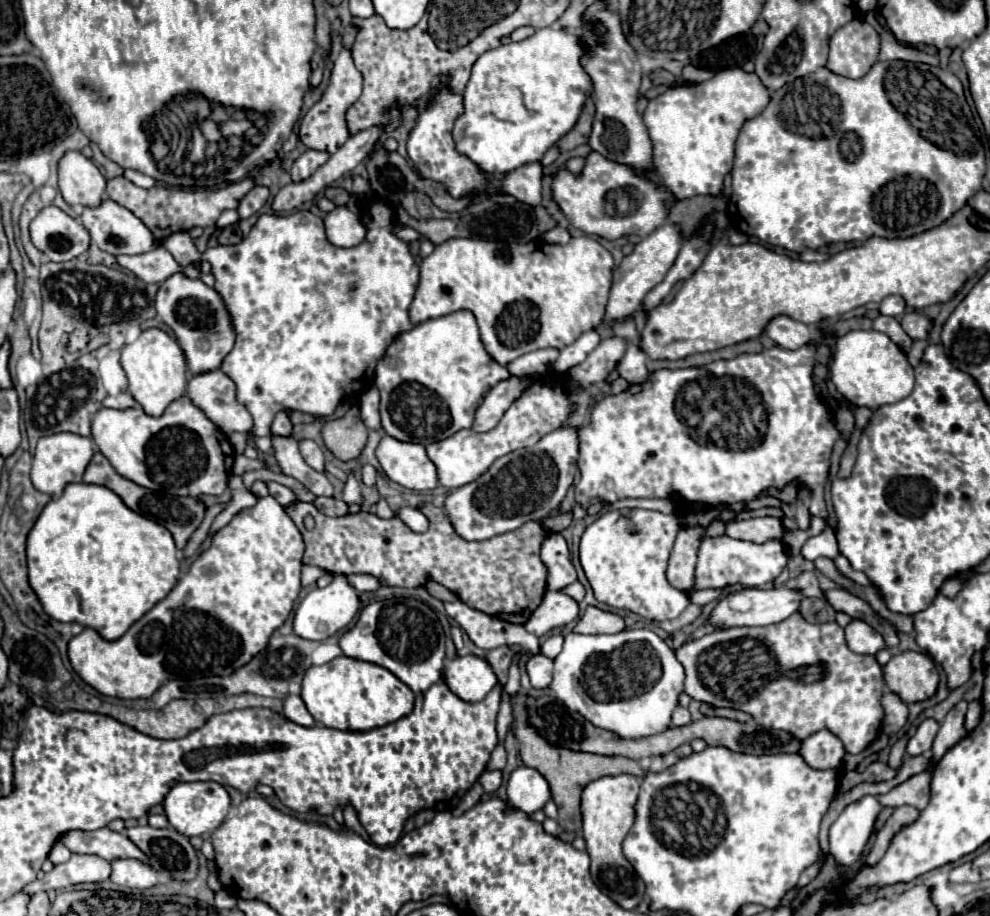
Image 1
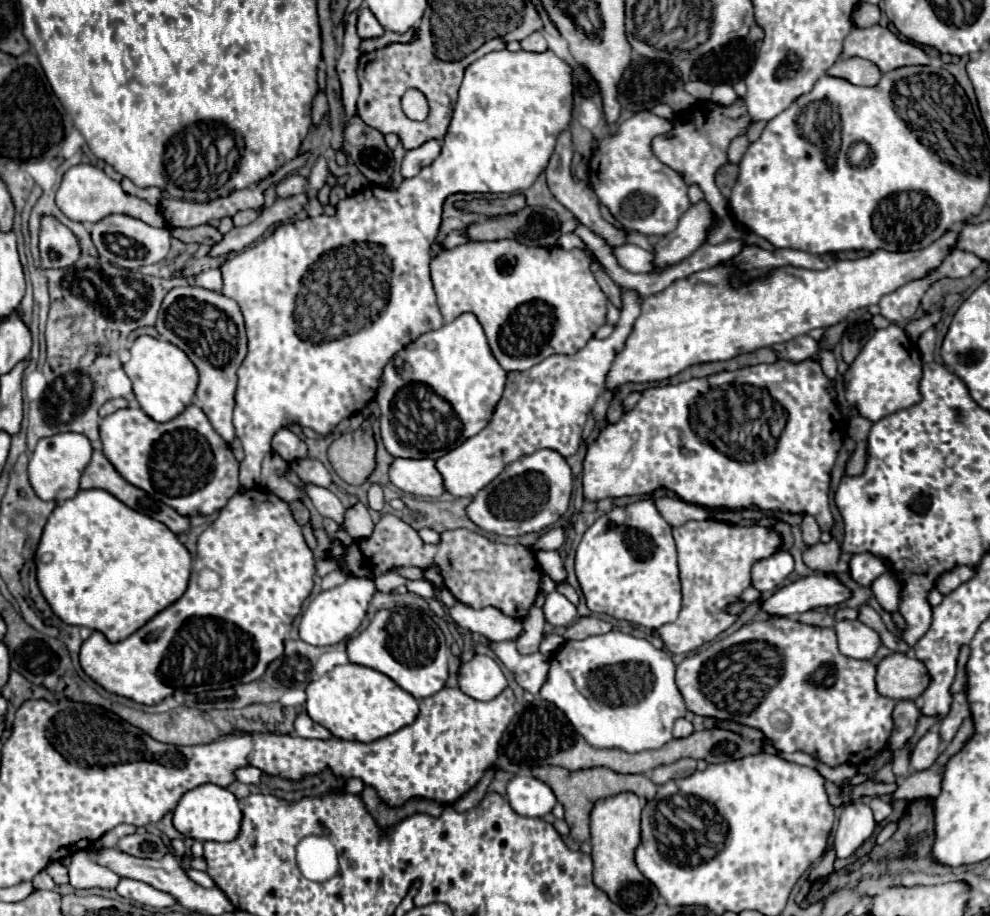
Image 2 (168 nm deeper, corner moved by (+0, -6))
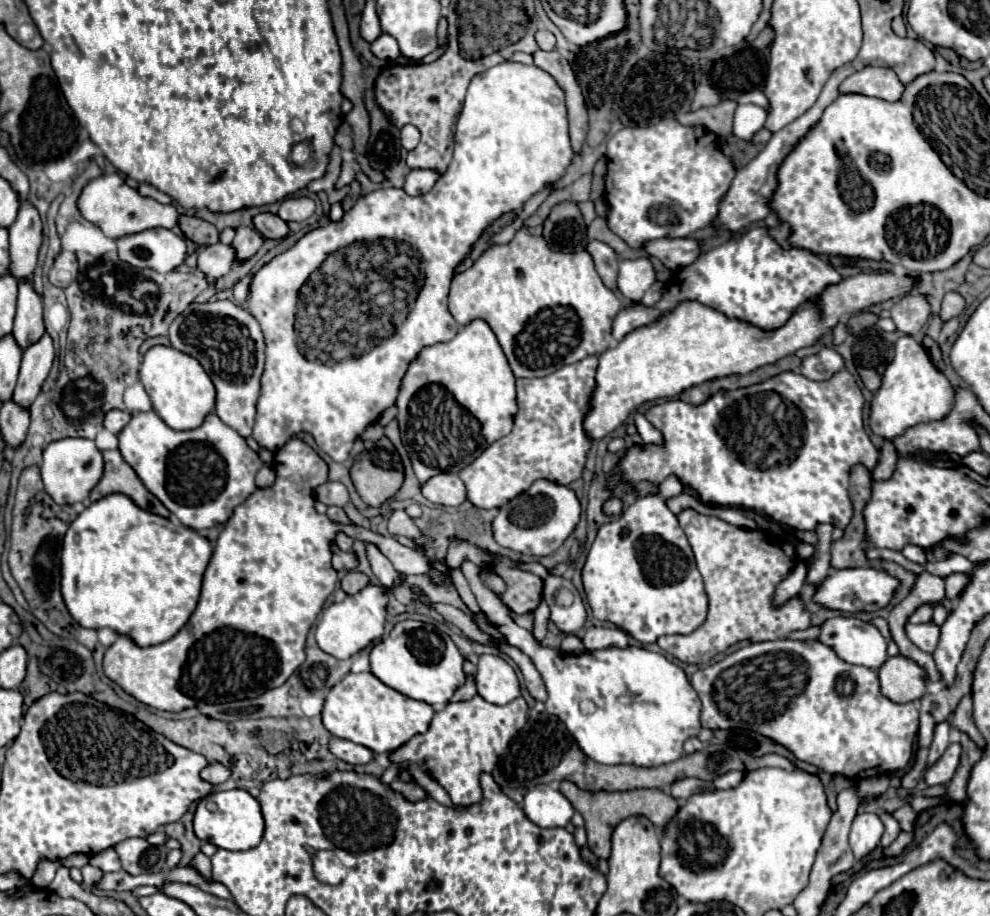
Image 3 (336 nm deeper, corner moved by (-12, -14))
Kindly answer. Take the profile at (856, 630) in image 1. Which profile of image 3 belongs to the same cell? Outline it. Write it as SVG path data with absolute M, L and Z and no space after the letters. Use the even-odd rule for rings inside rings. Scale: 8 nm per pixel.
M838 616L826 620L818 640L832 646L848 664L860 664L878 670L888 660L886 640L878 628L858 618Z

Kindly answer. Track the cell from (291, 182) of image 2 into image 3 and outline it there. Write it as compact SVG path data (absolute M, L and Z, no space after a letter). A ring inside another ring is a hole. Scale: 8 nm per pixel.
M294 196L294 198L286 198L278 210L278 216L284 222L296 220L302 222L306 218L310 218L314 214L314 200L308 196Z

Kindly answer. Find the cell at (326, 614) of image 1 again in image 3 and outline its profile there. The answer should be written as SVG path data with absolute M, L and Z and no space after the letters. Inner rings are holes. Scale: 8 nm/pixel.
M368 584L364 590L346 596L342 602L330 604L316 626L316 642L318 646L340 660L346 660L378 640L384 634L384 622L386 622L386 606L388 606L388 588L378 584Z

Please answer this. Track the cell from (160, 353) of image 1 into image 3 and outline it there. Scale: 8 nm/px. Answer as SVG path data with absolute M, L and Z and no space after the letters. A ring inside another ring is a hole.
M152 346L140 364L140 382L148 392L156 414L172 430L192 430L198 428L206 414L214 408L214 384L204 368L192 356L172 348L172 346Z

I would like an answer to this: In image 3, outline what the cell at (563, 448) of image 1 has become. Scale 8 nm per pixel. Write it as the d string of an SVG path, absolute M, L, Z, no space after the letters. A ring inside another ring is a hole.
M540 478L528 490L524 490L498 510L498 516L492 522L492 532L496 542L504 548L516 550L520 554L548 556L556 552L572 534L580 520L580 512L580 500L570 486Z

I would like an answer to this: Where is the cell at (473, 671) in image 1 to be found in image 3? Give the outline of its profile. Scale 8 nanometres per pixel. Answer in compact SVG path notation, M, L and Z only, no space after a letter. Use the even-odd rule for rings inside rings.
M482 654L476 672L478 694L496 706L504 706L520 696L520 684L512 666L492 654Z

